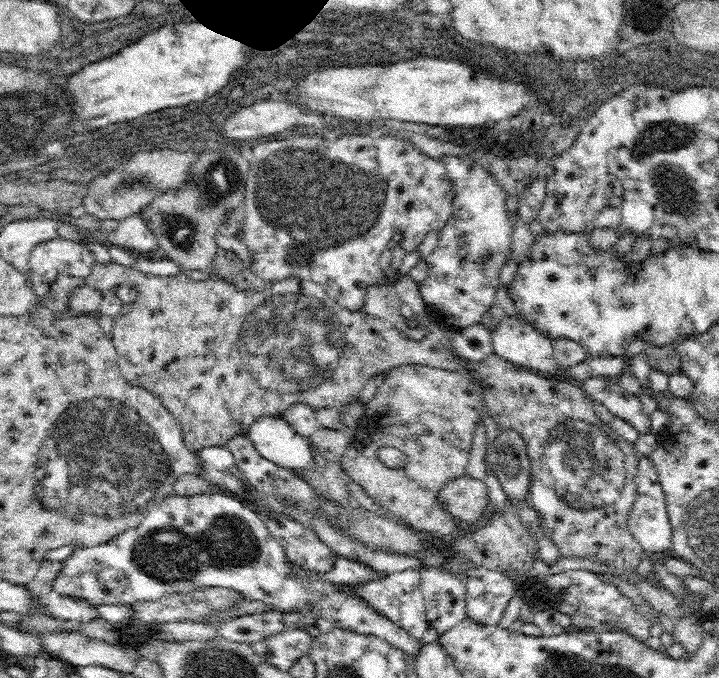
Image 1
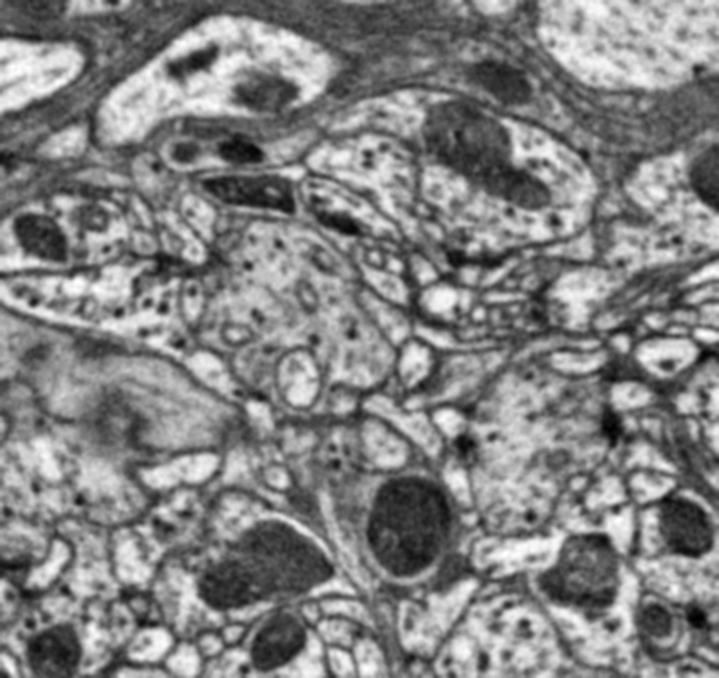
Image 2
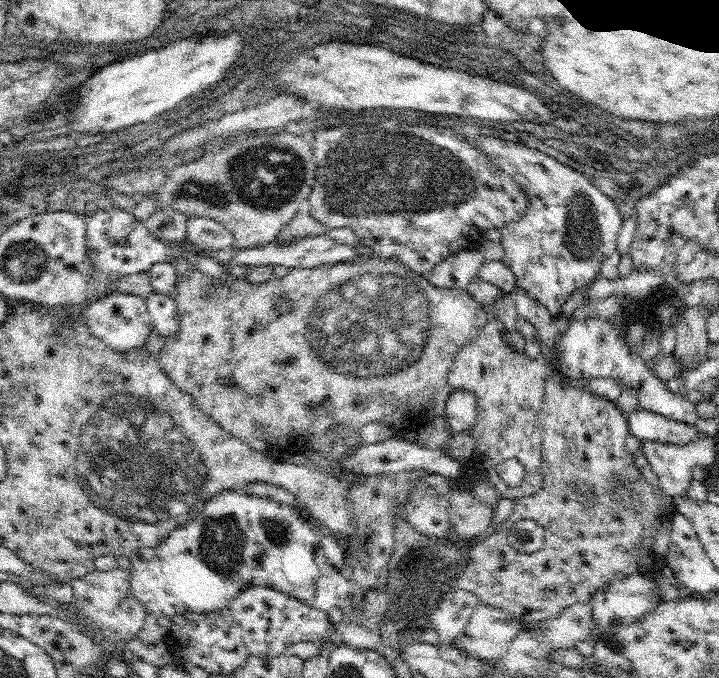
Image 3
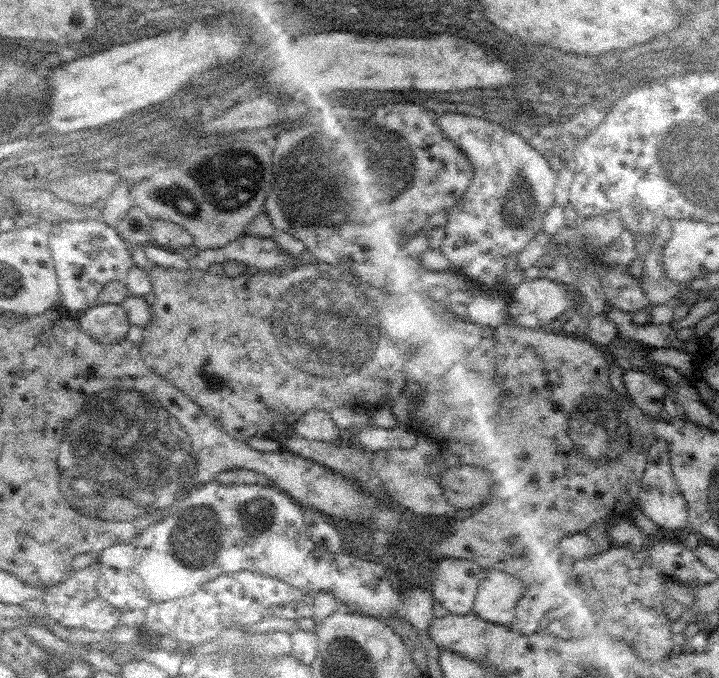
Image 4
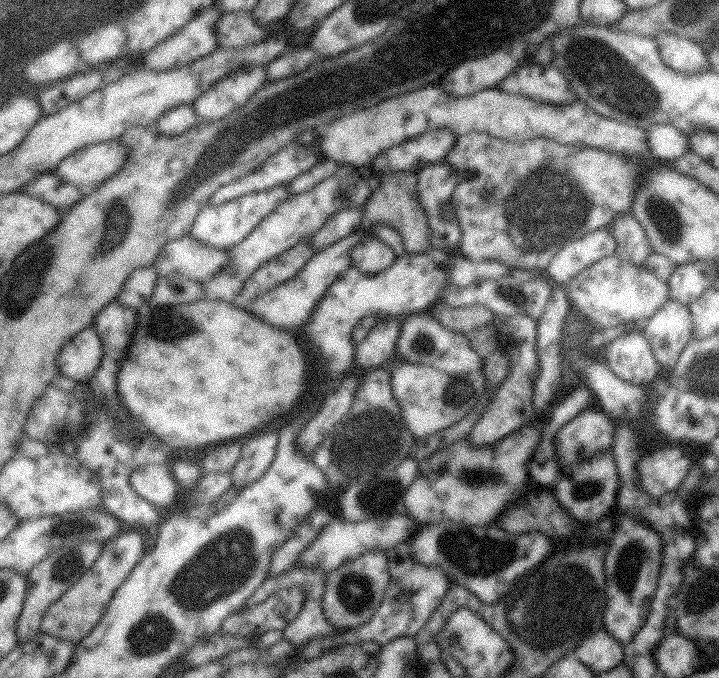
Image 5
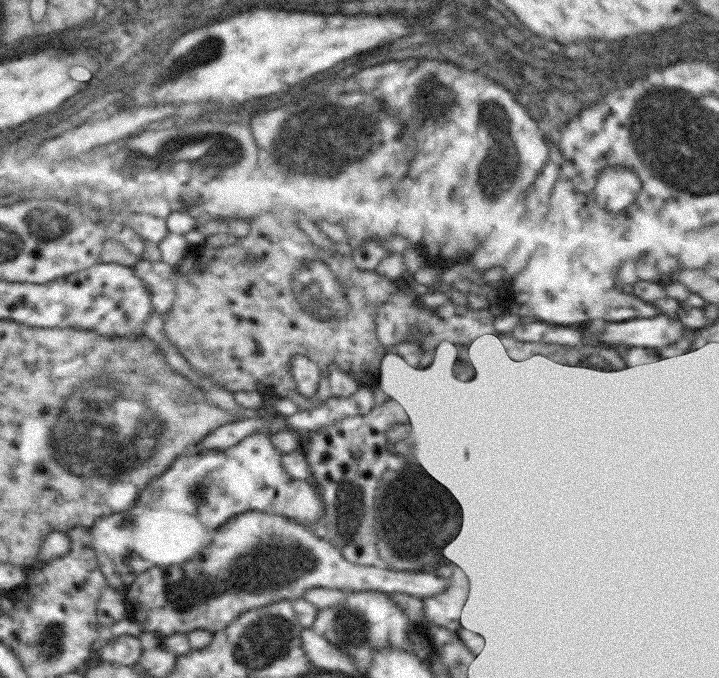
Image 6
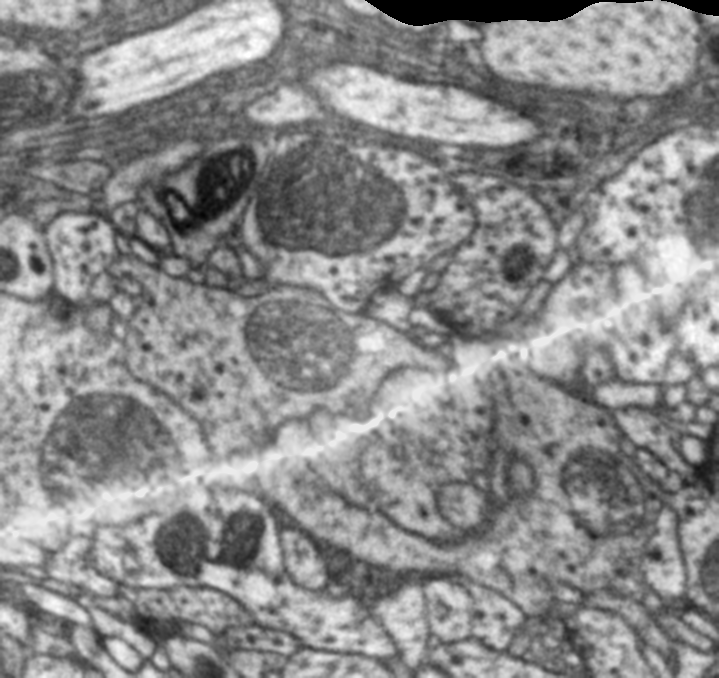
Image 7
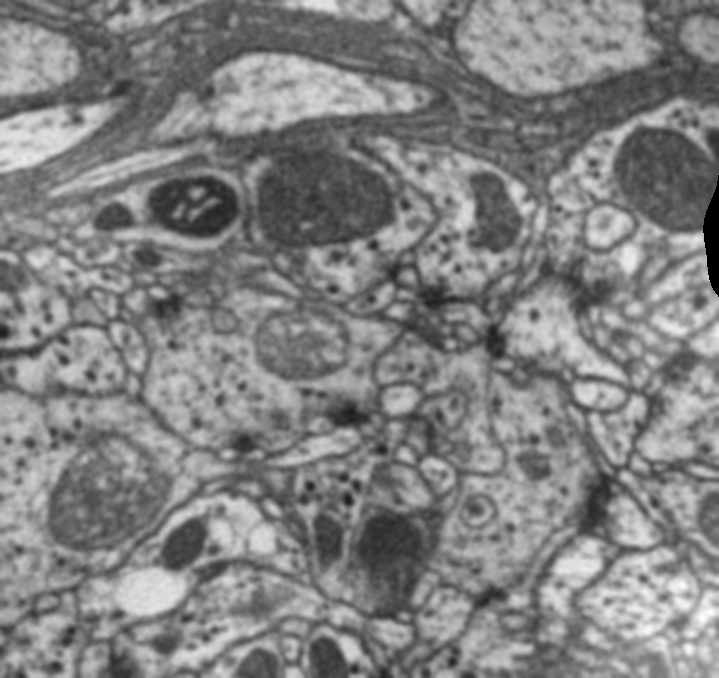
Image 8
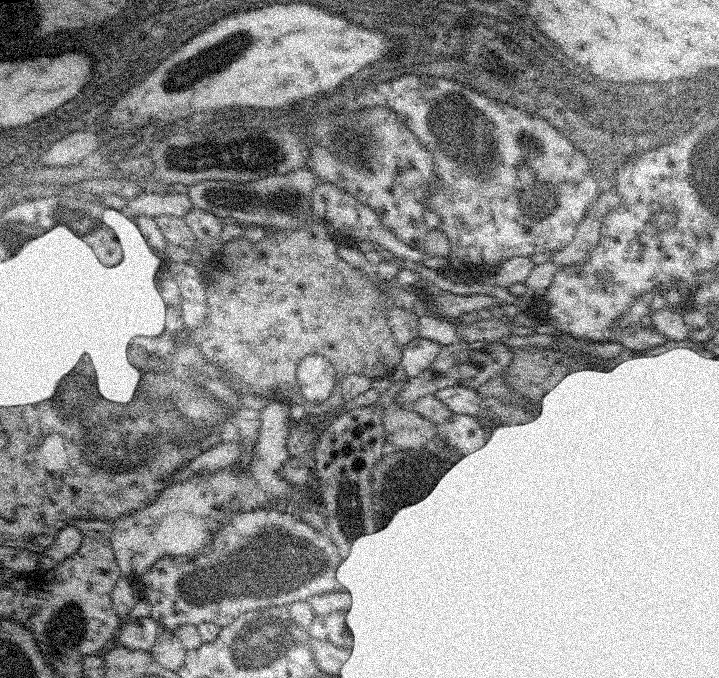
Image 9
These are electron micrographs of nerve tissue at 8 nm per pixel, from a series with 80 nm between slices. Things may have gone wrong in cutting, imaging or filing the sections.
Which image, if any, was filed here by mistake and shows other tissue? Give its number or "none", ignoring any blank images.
5

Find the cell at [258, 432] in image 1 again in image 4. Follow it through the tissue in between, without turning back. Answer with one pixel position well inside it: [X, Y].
[318, 425]

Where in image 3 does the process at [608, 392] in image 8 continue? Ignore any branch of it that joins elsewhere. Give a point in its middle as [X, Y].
[644, 425]

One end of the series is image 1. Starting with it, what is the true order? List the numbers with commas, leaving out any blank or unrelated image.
1, 7, 4, 3, 8, 6, 9, 2

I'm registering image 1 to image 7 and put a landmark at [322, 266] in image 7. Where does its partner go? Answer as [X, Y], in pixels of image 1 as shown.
[324, 256]

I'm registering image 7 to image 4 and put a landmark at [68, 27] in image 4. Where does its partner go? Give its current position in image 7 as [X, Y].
[77, 23]

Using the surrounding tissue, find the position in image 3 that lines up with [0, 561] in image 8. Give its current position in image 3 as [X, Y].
[45, 520]

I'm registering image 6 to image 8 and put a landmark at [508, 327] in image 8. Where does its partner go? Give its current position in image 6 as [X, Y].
[519, 286]

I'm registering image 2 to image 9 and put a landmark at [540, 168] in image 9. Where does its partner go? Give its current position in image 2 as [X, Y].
[539, 165]

